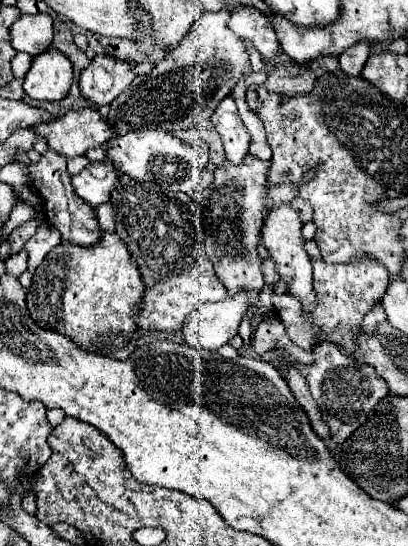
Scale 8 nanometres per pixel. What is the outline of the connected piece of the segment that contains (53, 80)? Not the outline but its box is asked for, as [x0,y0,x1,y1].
[24,50,72,100]

